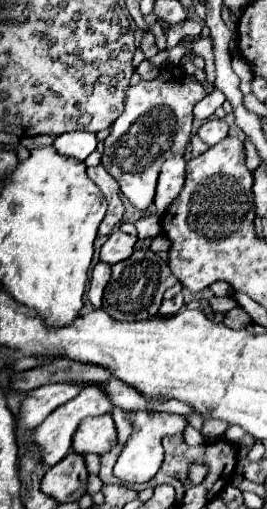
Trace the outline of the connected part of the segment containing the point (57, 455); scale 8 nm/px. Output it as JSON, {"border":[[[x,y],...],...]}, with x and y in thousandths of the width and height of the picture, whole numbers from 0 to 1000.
{"border":[[[337,756],[337,760],[315,760],[315,764],[300,768],[300,776],[285,776],[285,780],[262,784],[255,792],[225,796],[217,804],[202,804],[202,807],[157,827],[157,835],[135,839],[127,851],[120,851],[120,866],[127,866],[127,874],[150,882],[150,906],[165,910],[165,917],[195,917],[195,914],[210,914],[217,906],[232,906],[232,902],[255,894],[262,870],[270,870],[270,855],[277,855],[292,831],[300,831],[315,819],[390,815],[390,811],[412,807],[412,800],[419,800],[419,796],[412,796],[404,776],[397,776],[375,760]]]}

